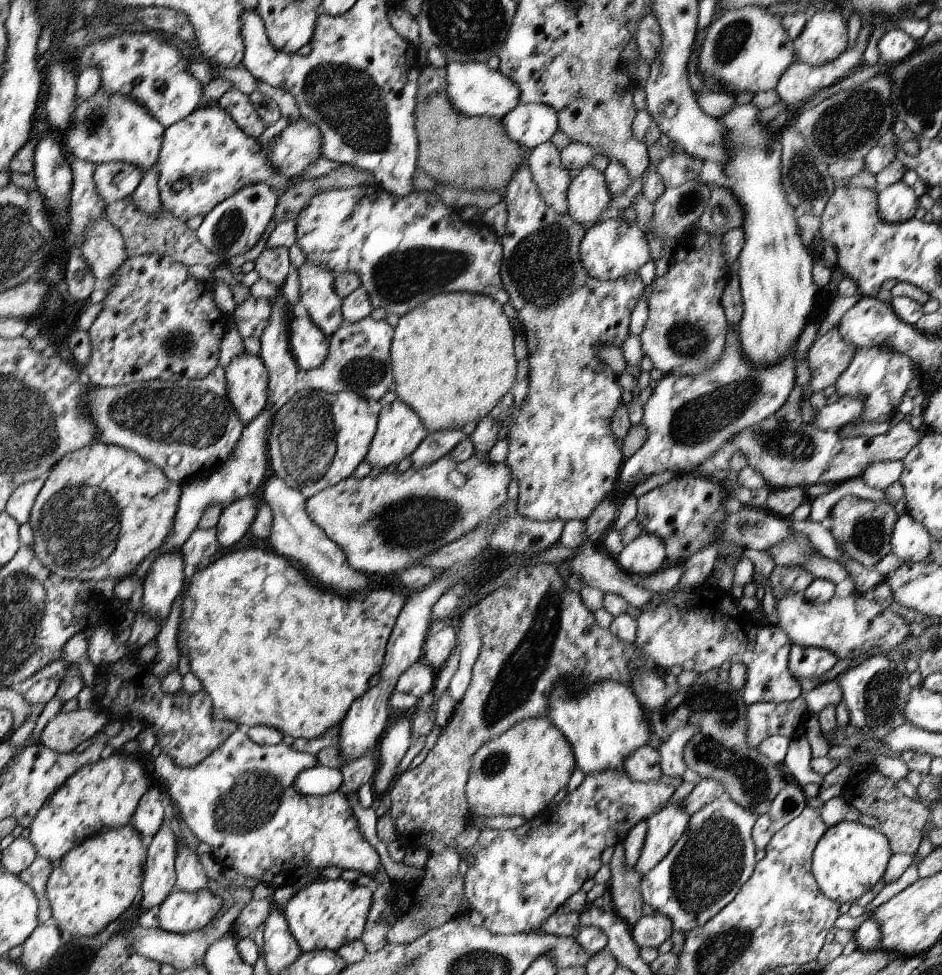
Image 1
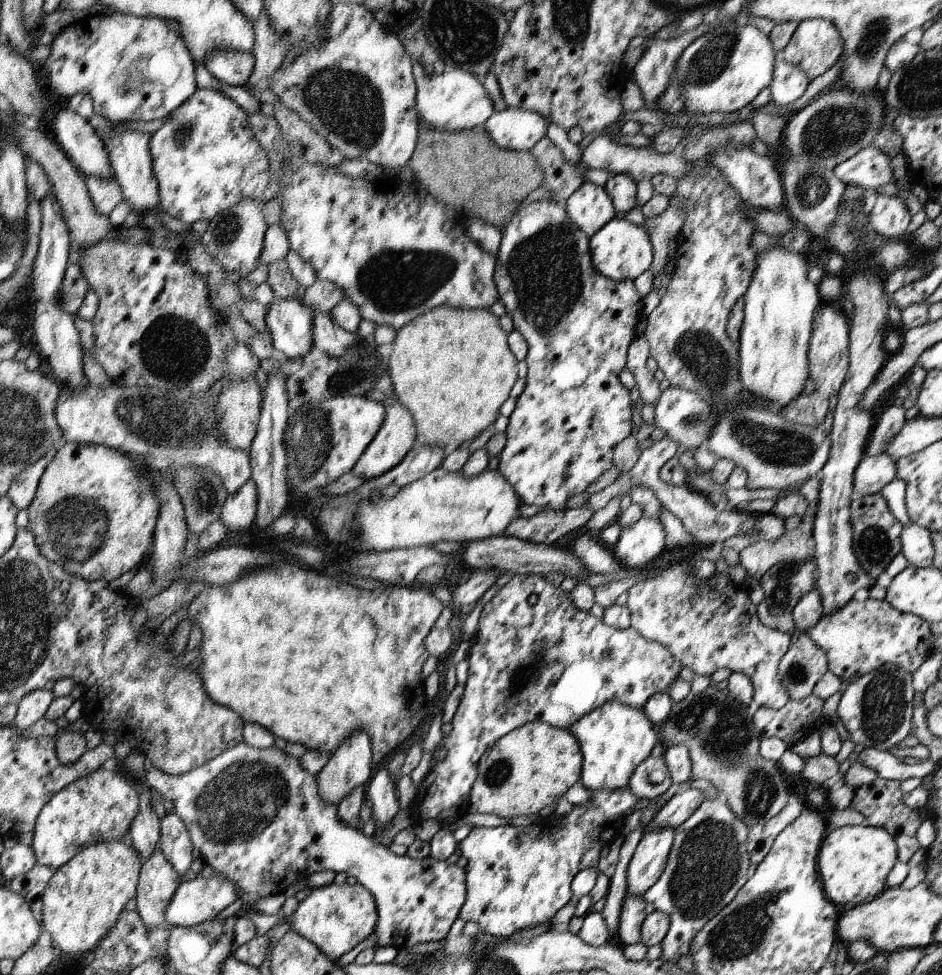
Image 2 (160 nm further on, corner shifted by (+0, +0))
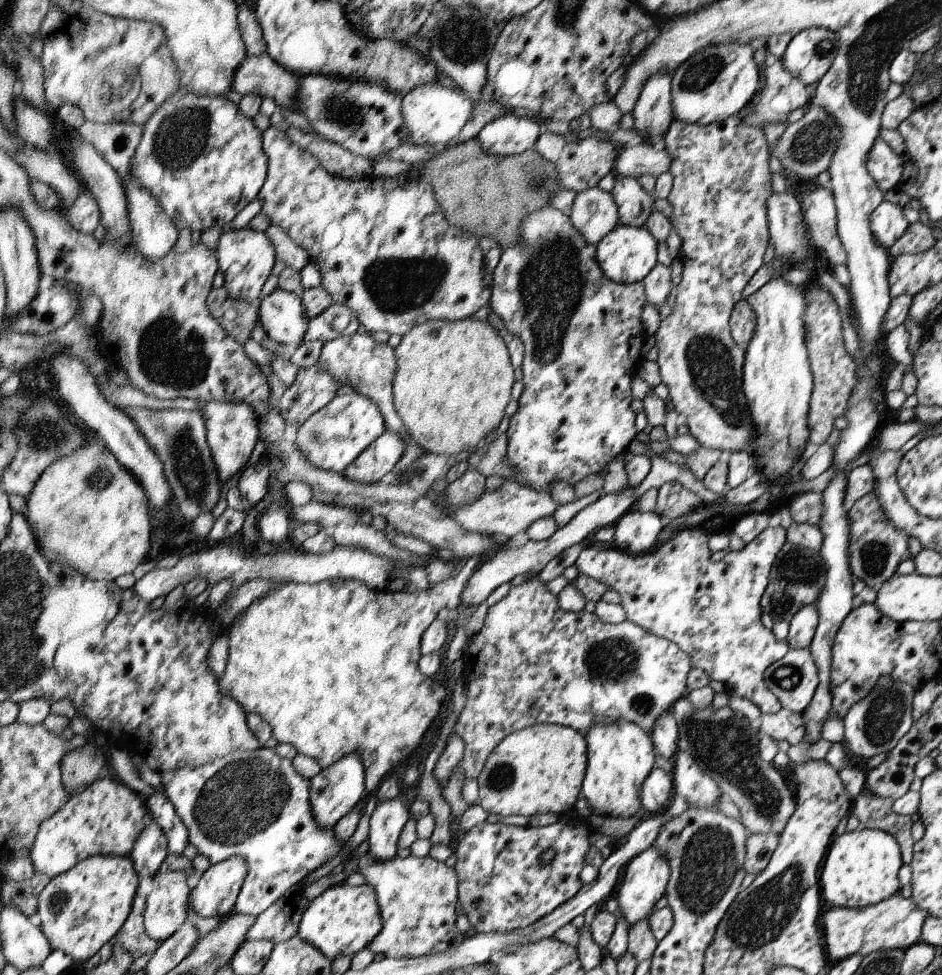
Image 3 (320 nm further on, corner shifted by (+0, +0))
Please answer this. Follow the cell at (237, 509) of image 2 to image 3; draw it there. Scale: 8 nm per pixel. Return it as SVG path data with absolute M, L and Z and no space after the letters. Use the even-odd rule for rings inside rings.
M264 458L242 470L237 489L255 506L269 492L270 464Z

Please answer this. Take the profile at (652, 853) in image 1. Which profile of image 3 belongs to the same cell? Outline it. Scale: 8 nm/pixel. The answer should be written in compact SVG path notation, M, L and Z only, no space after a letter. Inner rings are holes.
M654 846L642 851L626 865L623 877L620 878L620 884L616 889L616 897L621 915L629 928L641 920L647 919L648 914L654 910L656 902L666 895L670 874L671 869L667 858Z

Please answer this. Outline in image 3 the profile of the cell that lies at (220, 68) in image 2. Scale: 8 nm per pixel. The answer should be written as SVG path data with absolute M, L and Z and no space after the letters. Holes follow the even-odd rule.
M264 52L258 56L247 55L232 79L231 88L242 95L255 94L272 98L285 109L294 110L300 79Z

